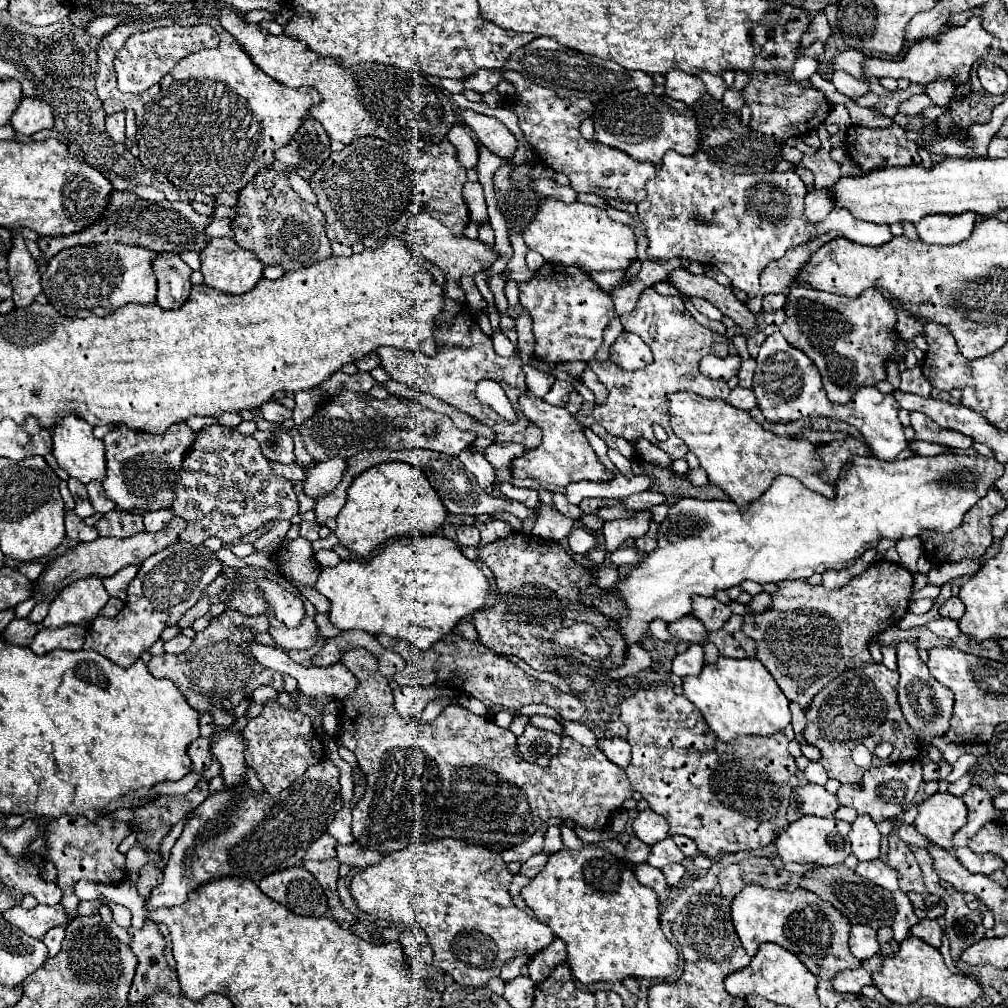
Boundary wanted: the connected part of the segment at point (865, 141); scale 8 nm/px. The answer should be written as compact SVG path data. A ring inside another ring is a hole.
M892 124L888 128L864 128L864 126L850 126L846 132L846 152L850 158L862 168L864 174L888 168L888 166L916 166L920 164L918 144L906 140L904 130L898 124Z

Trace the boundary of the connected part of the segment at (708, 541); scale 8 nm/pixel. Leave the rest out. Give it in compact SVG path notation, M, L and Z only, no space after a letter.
M854 454L850 458L850 462L840 470L840 476L834 484L834 492L836 496L834 498L826 498L818 492L812 492L808 490L802 482L798 482L796 478L792 476L778 476L772 486L756 500L756 502L750 502L744 510L740 510L732 500L710 500L710 502L704 502L704 500L696 500L696 498L680 498L674 506L670 506L670 512L668 516L664 518L664 522L660 524L660 530L658 530L658 550L652 550L650 554L646 554L646 558L642 560L642 564L638 564L626 580L620 580L616 584L616 594L626 602L626 606L630 608L630 616L626 620L618 618L618 630L622 632L624 640L628 644L632 642L640 642L646 632L648 632L648 624L654 620L654 618L662 618L664 622L674 622L686 614L690 614L692 610L692 596L700 594L700 596L714 596L714 590L722 588L730 588L730 586L736 586L740 584L742 580L754 580L758 584L766 584L766 582L780 582L780 580L796 580L796 578L810 578L812 572L824 572L824 570L840 570L840 568L848 568L850 564L854 564L856 558L862 556L864 550L868 548L874 548L882 538L894 538L894 540L900 540L900 538L912 538L912 536L918 536L924 528L928 530L934 530L934 532L950 532L954 528L960 526L964 514L968 512L970 506L974 506L984 494L986 490L1002 476L1004 472L1004 466L996 460L996 458L984 458L984 456L956 456L956 454L938 454L938 456L910 456L906 460L892 460L892 462L886 462L886 460L880 460L876 456L860 456L860 454Z

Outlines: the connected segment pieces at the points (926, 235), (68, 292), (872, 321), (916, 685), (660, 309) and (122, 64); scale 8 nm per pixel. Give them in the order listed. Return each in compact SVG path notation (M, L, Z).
M930 214L914 224L924 244L958 244L972 234L976 214Z
M92 244L76 246L58 252L42 272L42 290L58 314L78 318L80 314L94 314L94 310L108 306L124 306L128 302L150 304L156 298L154 274L150 268L156 252L124 246L124 244Z
M794 280L788 288L784 312L786 312L786 320L780 326L780 332L792 346L800 348L818 366L822 380L824 380L826 394L832 402L844 404L852 398L852 394L860 386L876 384L878 380L886 378L884 364L886 364L886 360L892 360L892 350L896 346L898 336L896 336L896 328L894 328L896 326L896 310L892 308L890 300L880 290L866 288L860 296L848 298L848 296L840 296L840 294L820 292L806 282Z
M902 640L898 644L898 674L900 674L900 684L896 690L898 690L898 702L902 708L902 714L908 726L912 728L916 742L922 746L930 746L934 738L942 738L950 728L954 694L950 688L946 688L936 678L932 678L928 666L918 656L916 644L910 640Z
M648 286L640 294L636 310L620 316L620 320L622 320L622 326L626 332L636 332L650 346L650 350L654 354L654 362L648 364L646 368L630 372L630 370L616 366L610 360L589 361L588 368L594 370L598 374L598 378L604 380L606 388L610 390L606 404L594 408L592 414L602 428L606 428L614 436L626 438L628 442L634 442L640 436L652 442L654 440L652 422L658 422L668 432L668 440L660 442L658 446L664 448L668 454L672 454L674 460L686 458L688 446L680 438L674 436L670 427L668 394L674 394L680 390L692 390L706 398L728 400L730 388L724 388L724 382L706 378L698 370L700 358L706 354L714 354L716 344L720 344L720 342L726 344L726 336L722 338L722 334L712 332L710 328L696 322L696 318L686 310L680 296L662 296L652 286Z
M206 24L192 26L192 28L168 26L168 28L150 30L144 34L134 34L128 38L126 46L118 52L118 56L114 60L114 68L118 74L118 88L122 92L130 92L130 94L144 92L146 88L160 82L162 76L168 70L172 70L172 66L178 60L182 60L184 56L204 50L204 48L216 48L218 44L220 44L218 34L212 30L212 26L206 26Z

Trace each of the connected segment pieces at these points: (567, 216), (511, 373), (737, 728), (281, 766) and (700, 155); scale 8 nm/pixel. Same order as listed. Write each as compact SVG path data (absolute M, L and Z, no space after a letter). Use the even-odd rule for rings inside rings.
M552 196L540 198L532 222L522 230L522 238L526 246L542 254L544 260L552 264L576 266L584 272L628 268L628 264L638 258L634 232L626 224L608 218L604 208L588 206L580 202L564 204Z
M446 298L446 308L440 314L440 318L436 318L436 322L438 322L438 330L436 330L438 354L434 358L426 356L424 352L412 352L412 350L402 350L402 348L378 348L376 350L386 374L392 380L404 382L410 388L416 388L424 394L436 396L436 398L448 402L450 406L456 406L458 410L474 416L476 420L480 420L482 424L490 426L496 432L496 438L494 438L496 442L518 442L526 448L536 448L542 440L540 428L534 426L532 422L528 422L516 406L518 396L526 390L520 358L500 358L492 350L492 340L480 330L478 322L468 314L468 308L462 304L456 304L456 302ZM484 378L496 380L504 388L508 388L508 396L512 396L510 398L512 406L518 412L518 422L504 420L492 408L482 406L476 400L474 386L478 380L484 380ZM510 388L512 388L512 394L510 394Z
M718 658L716 664L706 664L698 676L684 678L684 694L702 712L708 728L722 742L732 742L738 736L768 736L784 730L790 722L788 700L776 686L770 672L756 658L728 660Z
M268 702L260 716L248 720L246 728L242 730L242 738L246 742L244 756L246 764L258 772L264 790L270 794L278 794L280 790L288 788L296 776L302 776L310 766L319 761L312 750L312 724L306 714L296 710L286 710L278 706L278 702Z
M668 150L668 154L662 160L662 170L646 182L646 192L646 200L638 204L638 216L642 222L646 222L646 236L650 240L648 258L692 258L700 264L716 266L732 280L734 288L744 290L748 296L756 296L760 292L758 276L772 260L782 258L788 248L802 246L814 236L836 232L838 236L844 236L846 240L864 246L882 246L884 242L892 240L888 226L852 218L852 214L840 206L832 208L824 222L812 224L804 216L804 196L808 190L796 170L770 172L762 176L732 174L720 170L720 166L716 166L702 150L692 156L682 156L678 152Z

